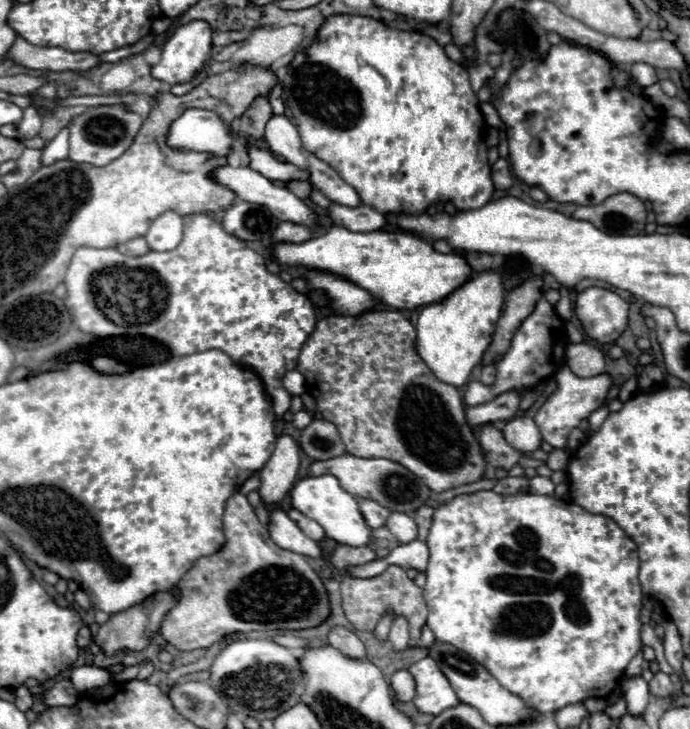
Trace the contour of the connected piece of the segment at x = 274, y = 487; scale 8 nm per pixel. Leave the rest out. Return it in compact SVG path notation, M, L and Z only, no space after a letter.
M282 435L276 441L274 455L260 471L260 497L264 503L280 501L296 481L300 465L300 447L294 437Z

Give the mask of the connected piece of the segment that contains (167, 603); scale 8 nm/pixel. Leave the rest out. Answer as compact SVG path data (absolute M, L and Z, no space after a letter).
M158 593L140 605L112 615L100 629L94 641L106 651L116 653L122 649L140 651L148 645L150 637L158 631L164 613L172 607L170 593Z

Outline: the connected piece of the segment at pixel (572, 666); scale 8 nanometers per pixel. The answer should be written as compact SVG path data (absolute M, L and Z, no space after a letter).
M478 491L470 495L456 495L448 503L434 509L432 525L428 531L426 545L430 549L430 559L426 567L426 585L424 599L428 605L428 627L434 631L436 639L466 651L472 659L482 663L502 687L510 693L518 695L528 707L540 713L554 713L566 705L580 703L588 699L590 693L598 693L600 697L608 697L608 693L622 681L624 669L630 659L640 651L640 607L642 607L642 591L638 583L638 551L636 543L608 517L588 513L578 507L574 501L564 501L554 495L534 495L534 493L516 493L516 495L500 495L494 491Z

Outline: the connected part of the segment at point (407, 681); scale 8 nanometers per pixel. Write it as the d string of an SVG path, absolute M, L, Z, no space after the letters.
M396 671L392 675L392 683L390 685L392 685L398 701L402 701L402 703L404 701L412 701L416 685L414 685L414 679L412 679L412 675L408 671Z

